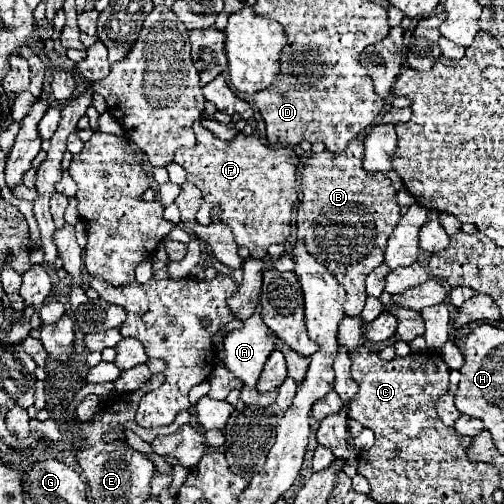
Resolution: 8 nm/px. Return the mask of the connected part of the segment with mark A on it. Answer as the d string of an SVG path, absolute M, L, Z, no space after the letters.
M260 304L244 322L242 330L234 330L224 338L224 366L242 380L244 386L256 388L260 372L274 350L274 334L260 318Z

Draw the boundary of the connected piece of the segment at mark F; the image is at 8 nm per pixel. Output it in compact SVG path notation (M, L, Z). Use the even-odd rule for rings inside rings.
M194 122L196 146L178 148L174 162L188 172L188 182L202 190L204 202L196 212L202 226L212 222L210 208L220 206L220 220L234 232L234 242L250 250L254 258L266 258L270 244L284 244L290 238L292 208L296 202L296 170L298 156L292 148L276 148L262 144L256 136L238 134L236 140L224 142L216 138L202 122Z

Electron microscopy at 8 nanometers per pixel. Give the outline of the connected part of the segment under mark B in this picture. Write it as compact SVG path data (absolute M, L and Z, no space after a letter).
M354 140L342 154L334 154L328 150L312 154L302 168L302 200L296 214L298 240L314 258L318 258L322 266L332 270L336 280L344 286L344 310L348 316L360 316L366 302L364 280L376 266L382 264L386 240L392 234L394 226L400 222L400 206L396 204L396 190L392 188L390 178L386 174L366 174L366 170L362 168L362 158L364 146L360 144L360 140Z

